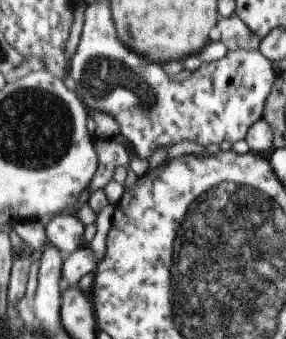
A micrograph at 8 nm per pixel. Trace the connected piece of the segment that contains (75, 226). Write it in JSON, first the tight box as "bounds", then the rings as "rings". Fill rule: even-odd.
{"bounds":[46,214,85,260],"rings":[[[59,214],[46,224],[48,243],[53,243],[64,260],[85,245],[85,225],[75,214]]]}

